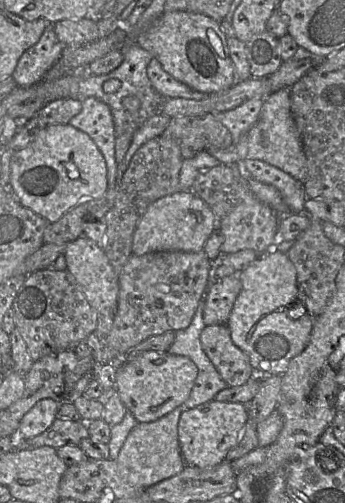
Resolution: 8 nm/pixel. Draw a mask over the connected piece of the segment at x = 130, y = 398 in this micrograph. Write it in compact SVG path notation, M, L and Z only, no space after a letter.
M144 351L118 361L115 390L138 423L153 422L184 404L190 396L197 374L196 364L186 356Z

